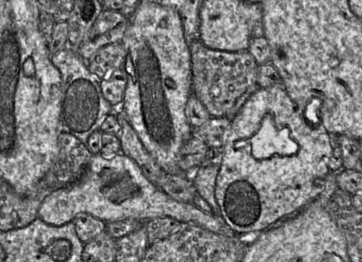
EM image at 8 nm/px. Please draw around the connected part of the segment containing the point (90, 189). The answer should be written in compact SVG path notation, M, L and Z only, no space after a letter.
M121 152L103 157L100 153L92 155L89 164L75 183L54 191L48 195L38 209L38 218L53 226L62 226L79 213L88 213L105 223L136 219L146 222L158 217L172 217L180 223L193 223L209 231L225 235L234 235L220 216L206 213L193 203L179 202L151 183L139 166Z

